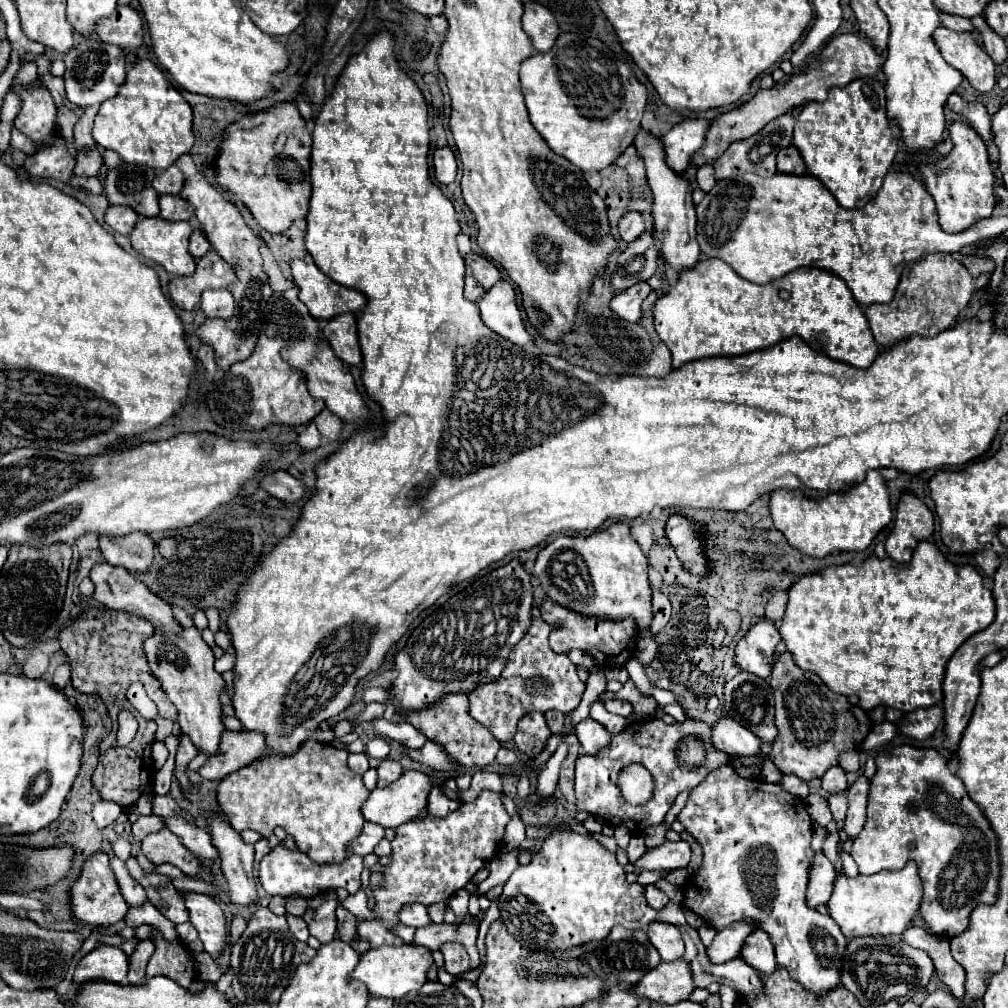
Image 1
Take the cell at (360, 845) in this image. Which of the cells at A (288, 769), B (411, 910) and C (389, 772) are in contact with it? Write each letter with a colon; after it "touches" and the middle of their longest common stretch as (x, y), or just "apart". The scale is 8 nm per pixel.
A: touches (355, 838)
B: apart
C: apart

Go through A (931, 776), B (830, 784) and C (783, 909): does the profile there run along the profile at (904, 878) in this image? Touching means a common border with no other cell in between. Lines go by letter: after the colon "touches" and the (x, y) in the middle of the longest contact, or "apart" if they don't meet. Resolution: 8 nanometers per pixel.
A: touches (901, 869)
B: apart
C: touches (838, 926)

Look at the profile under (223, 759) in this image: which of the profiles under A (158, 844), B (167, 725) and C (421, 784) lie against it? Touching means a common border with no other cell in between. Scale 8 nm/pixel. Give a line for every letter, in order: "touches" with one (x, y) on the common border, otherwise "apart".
A: apart
B: apart
C: apart

